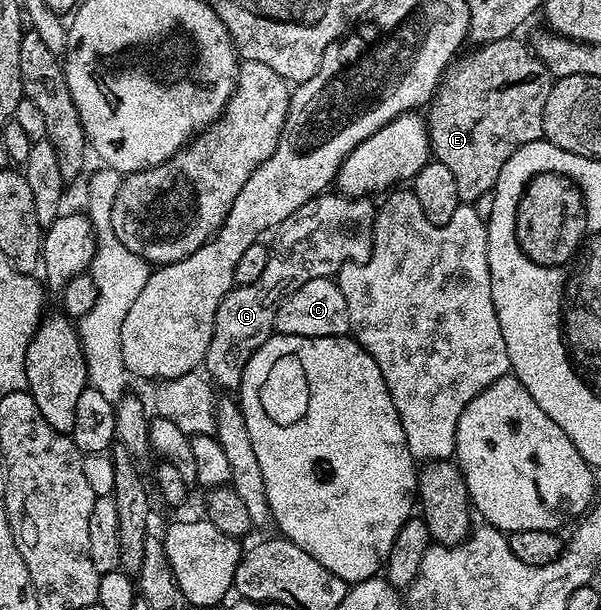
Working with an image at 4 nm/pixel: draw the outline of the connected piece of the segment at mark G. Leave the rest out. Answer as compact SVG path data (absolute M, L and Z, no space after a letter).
M322 192L307 204L303 204L303 208L299 208L290 218L281 222L275 231L277 239L271 242L267 268L263 268L263 276L259 276L259 280L255 280L255 284L250 286L234 285L233 289L227 292L227 296L223 296L219 312L215 312L215 328L203 363L204 373L211 379L214 387L222 386L225 392L240 391L247 360L251 360L257 349L268 338L273 337L277 325L277 307L291 291L307 284L307 280L333 278L341 271L344 262L361 260L368 255L373 249L375 217L375 206L369 202L372 201L368 197L347 198L340 192Z

